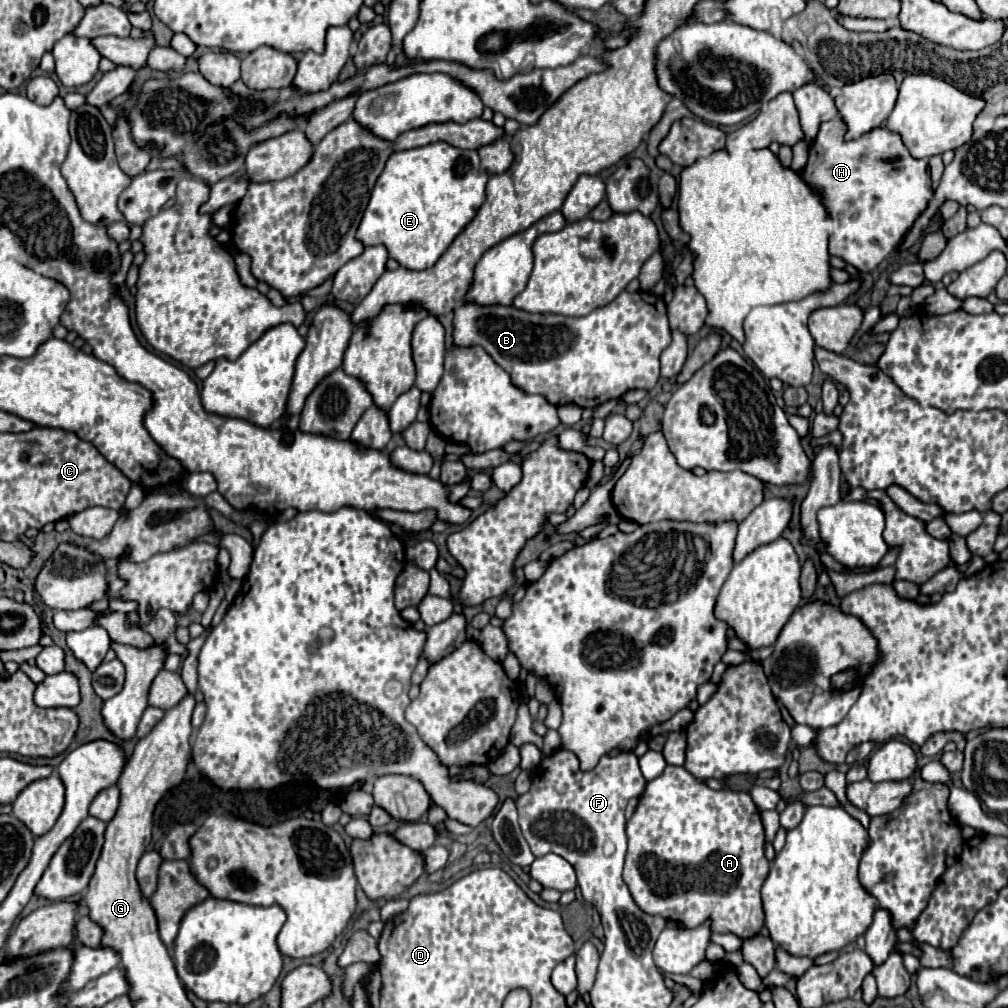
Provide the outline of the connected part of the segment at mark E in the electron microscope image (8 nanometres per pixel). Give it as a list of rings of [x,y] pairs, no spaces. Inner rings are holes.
[[[429,144],[425,148],[393,152],[371,192],[371,200],[357,228],[357,240],[363,246],[383,244],[389,256],[397,260],[403,268],[427,270],[441,258],[441,254],[449,248],[455,236],[475,218],[479,206],[485,200],[487,180],[489,174],[481,170],[479,154],[475,150],[461,150],[449,144]]]

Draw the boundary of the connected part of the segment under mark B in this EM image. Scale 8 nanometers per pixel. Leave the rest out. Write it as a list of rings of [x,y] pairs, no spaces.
[[[621,292],[611,304],[595,308],[581,318],[557,314],[531,314],[513,306],[481,306],[465,302],[455,308],[453,344],[461,348],[481,346],[511,376],[511,384],[525,394],[541,394],[553,406],[575,404],[581,408],[597,408],[599,404],[619,398],[627,390],[653,390],[659,382],[659,356],[671,344],[671,330],[663,296],[653,292]]]

